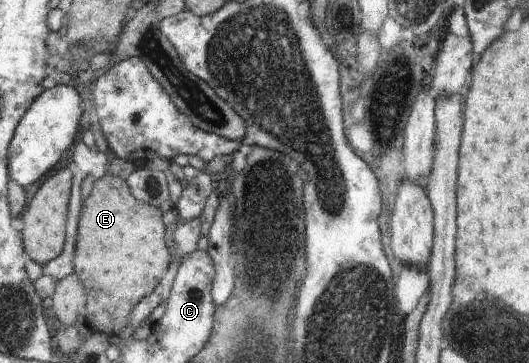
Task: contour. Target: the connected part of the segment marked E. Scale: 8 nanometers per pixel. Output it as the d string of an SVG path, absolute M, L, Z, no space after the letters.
M108 173L95 179L91 194L81 205L73 269L87 295L84 317L98 330L109 330L117 336L131 323L130 316L135 305L144 296L157 291L171 260L170 249L164 242L168 228L168 225L162 222L160 208L138 201L120 176Z

